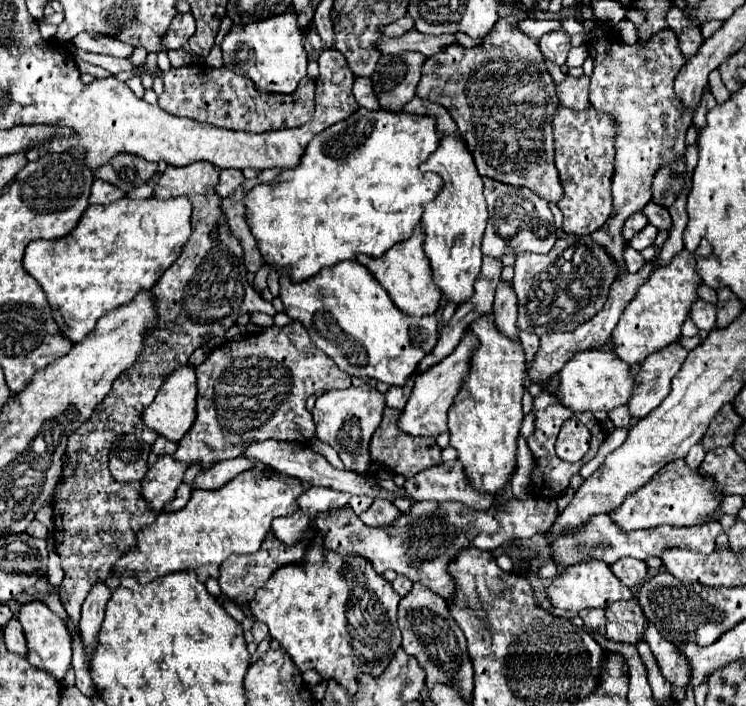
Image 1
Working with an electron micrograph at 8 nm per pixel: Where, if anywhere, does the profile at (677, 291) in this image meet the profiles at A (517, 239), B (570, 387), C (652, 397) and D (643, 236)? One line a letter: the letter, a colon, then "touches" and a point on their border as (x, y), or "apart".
A: apart
B: touches (622, 359)
C: touches (658, 351)
D: apart

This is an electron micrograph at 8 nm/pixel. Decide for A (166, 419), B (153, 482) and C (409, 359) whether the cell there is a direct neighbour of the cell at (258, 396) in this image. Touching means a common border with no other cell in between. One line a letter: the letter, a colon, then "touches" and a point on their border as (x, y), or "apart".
A: touches (195, 404)
B: touches (180, 460)
C: touches (320, 349)

